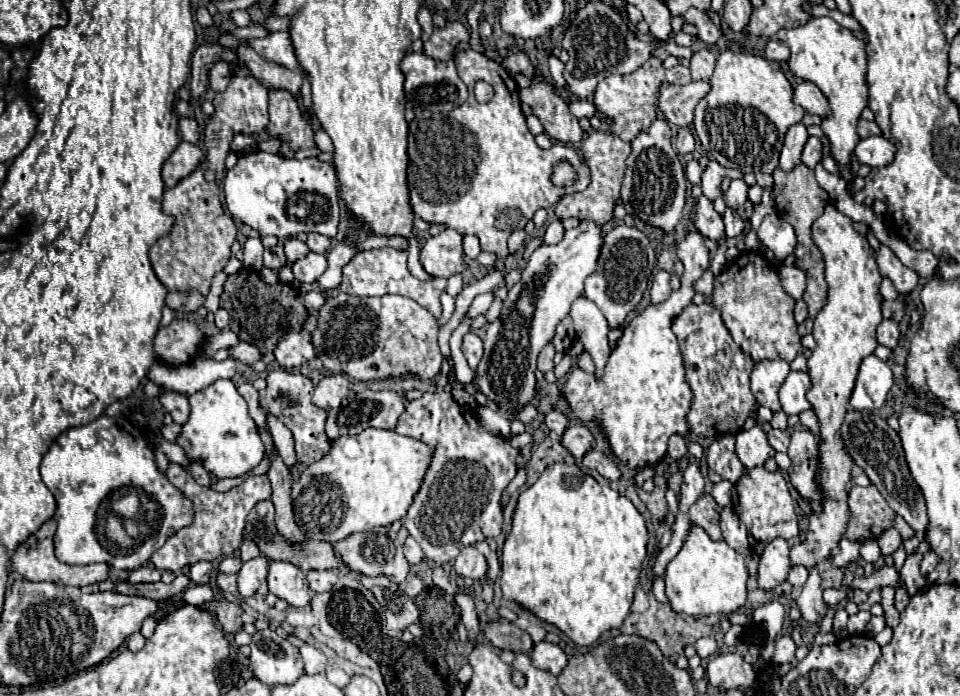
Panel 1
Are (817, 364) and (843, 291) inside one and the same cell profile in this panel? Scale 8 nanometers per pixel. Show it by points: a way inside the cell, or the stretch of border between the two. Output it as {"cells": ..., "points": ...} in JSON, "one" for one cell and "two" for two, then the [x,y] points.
{"cells":"one","points":[[829,328]]}

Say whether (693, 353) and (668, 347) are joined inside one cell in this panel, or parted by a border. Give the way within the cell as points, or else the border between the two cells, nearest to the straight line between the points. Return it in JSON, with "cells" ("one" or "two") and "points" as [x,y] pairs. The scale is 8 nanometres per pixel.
{"cells":"two","points":[[692,303],[672,323],[672,331],[678,338],[680,351],[682,352],[686,377],[694,394],[691,408]]}

